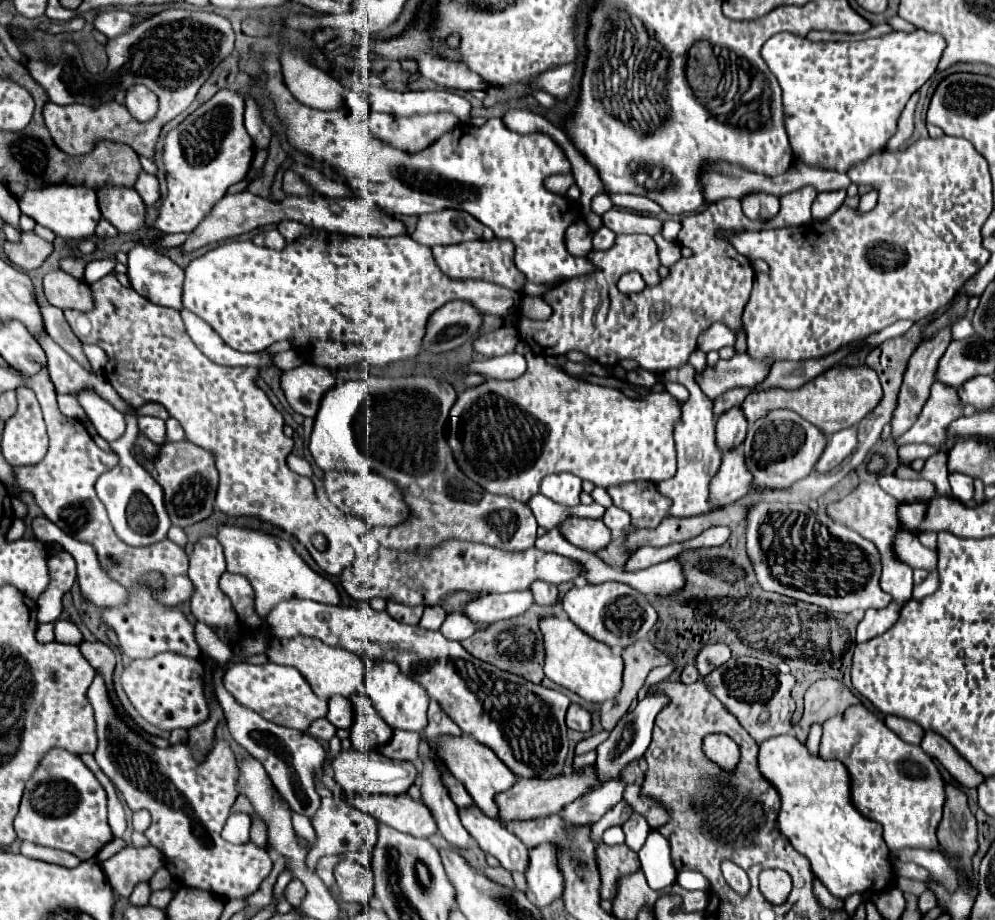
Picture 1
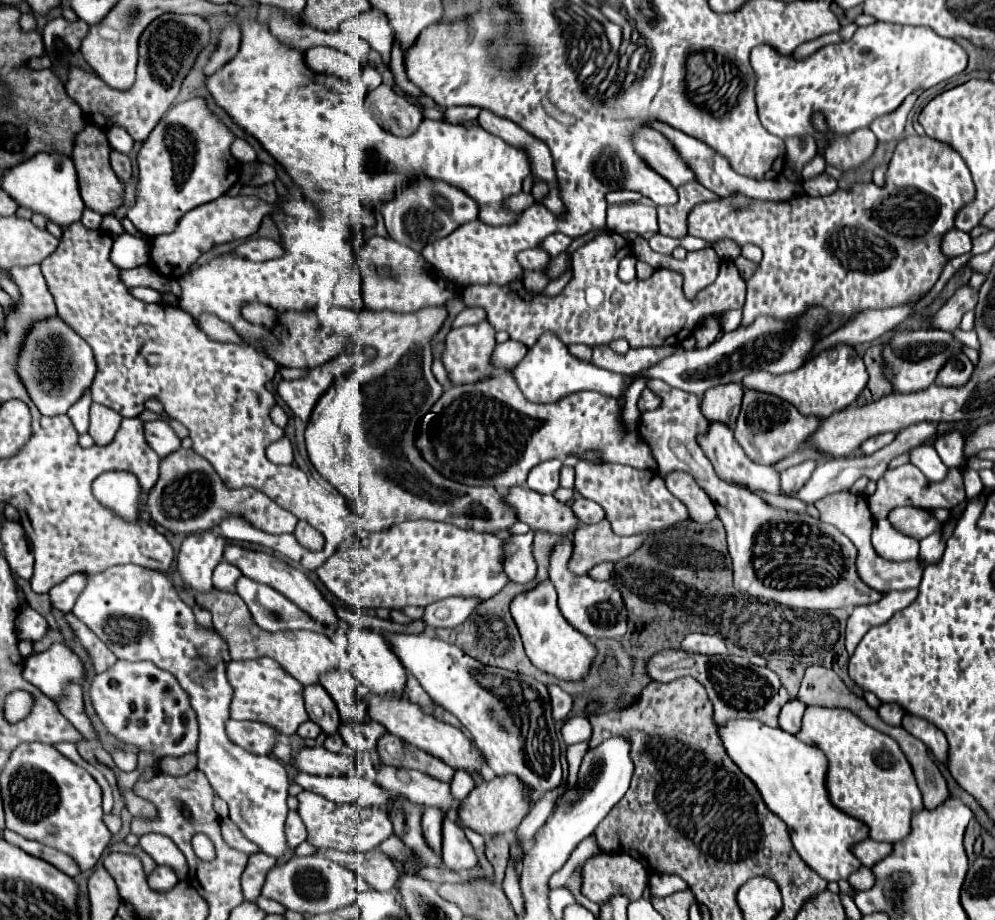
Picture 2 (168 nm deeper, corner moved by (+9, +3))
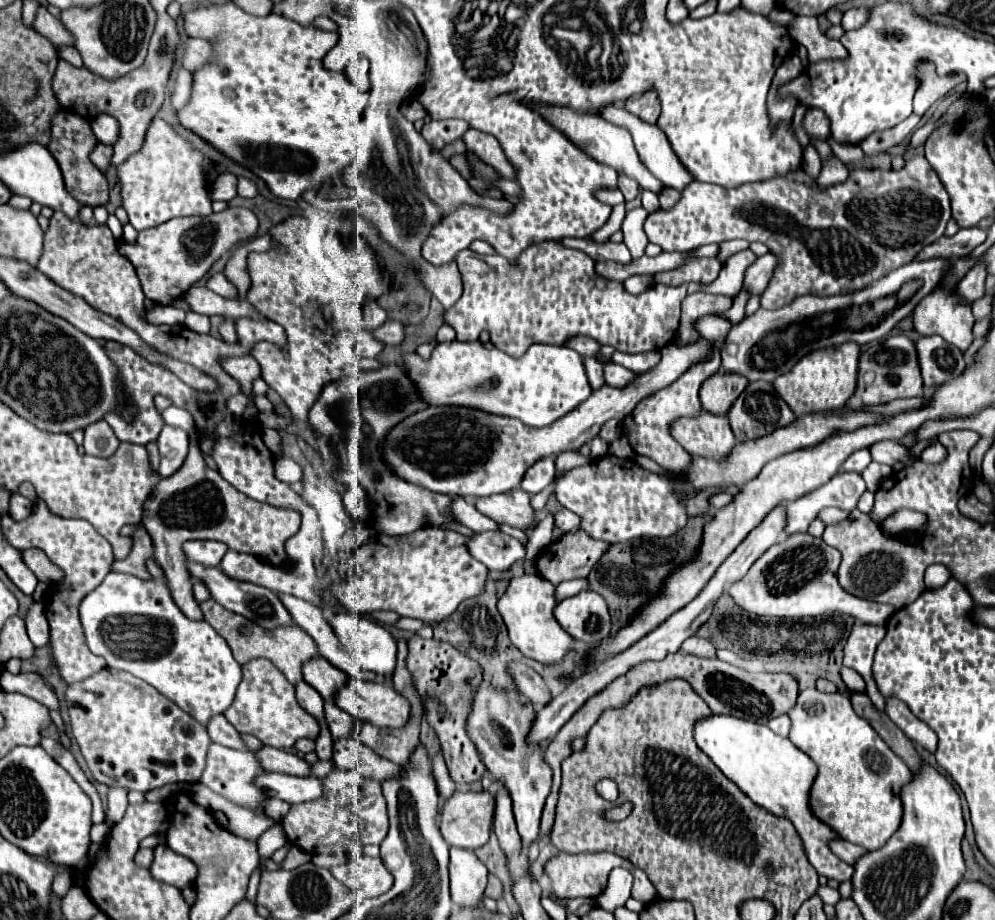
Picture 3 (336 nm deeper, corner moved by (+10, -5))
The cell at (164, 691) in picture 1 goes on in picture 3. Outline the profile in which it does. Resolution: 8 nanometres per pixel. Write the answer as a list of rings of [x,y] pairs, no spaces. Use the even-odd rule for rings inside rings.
[[[107,667],[77,685],[69,685],[67,703],[73,735],[95,781],[109,787],[119,785],[147,793],[167,783],[195,783],[201,779],[205,767],[205,753],[211,743],[207,731],[201,729],[201,725],[197,725],[193,717],[173,705],[173,701],[161,697],[161,693],[157,693],[157,689],[153,689],[149,683],[133,677],[131,673]]]

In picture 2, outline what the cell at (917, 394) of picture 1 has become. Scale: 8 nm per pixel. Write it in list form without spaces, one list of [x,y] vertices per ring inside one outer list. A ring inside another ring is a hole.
[[[970,285],[958,287],[956,293],[944,303],[944,307],[934,315],[934,327],[944,331],[954,331],[960,325],[962,315],[976,307],[976,301],[978,301],[976,295],[978,295],[978,289]]]

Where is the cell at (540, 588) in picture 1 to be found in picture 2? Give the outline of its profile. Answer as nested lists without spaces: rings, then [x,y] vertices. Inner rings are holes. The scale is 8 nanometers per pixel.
[[[534,531],[526,535],[510,535],[502,541],[504,561],[502,567],[506,575],[516,583],[528,583],[536,575],[536,563],[532,553]]]

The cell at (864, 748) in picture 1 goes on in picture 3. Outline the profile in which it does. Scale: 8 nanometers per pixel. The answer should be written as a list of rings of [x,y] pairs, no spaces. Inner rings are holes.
[[[805,689],[799,693],[797,705],[789,711],[789,717],[793,723],[789,739],[819,767],[811,787],[811,809],[815,817],[835,829],[841,839],[869,851],[881,849],[901,825],[901,787],[913,781],[911,771],[873,727],[857,717],[851,701],[841,693]]]

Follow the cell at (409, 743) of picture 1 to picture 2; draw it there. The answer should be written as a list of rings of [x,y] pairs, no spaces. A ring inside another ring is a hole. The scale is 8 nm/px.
[[[342,721],[338,733],[350,749],[362,753],[374,749],[378,737],[382,737],[386,729],[374,721],[362,721],[362,725],[346,725],[346,721]]]

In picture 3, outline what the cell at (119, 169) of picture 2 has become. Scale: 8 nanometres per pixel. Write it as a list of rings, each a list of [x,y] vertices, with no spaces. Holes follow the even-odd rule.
[[[97,145],[97,149],[91,153],[91,161],[105,173],[111,167],[111,157],[113,157],[113,147],[109,145]]]

